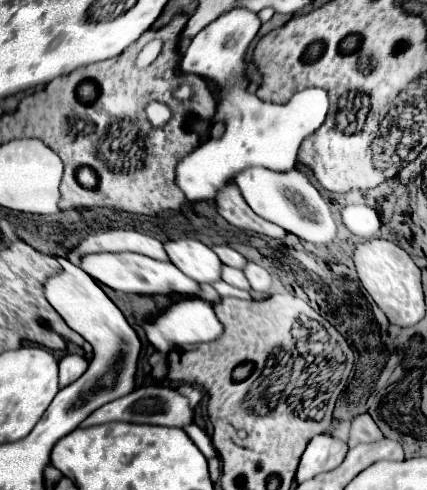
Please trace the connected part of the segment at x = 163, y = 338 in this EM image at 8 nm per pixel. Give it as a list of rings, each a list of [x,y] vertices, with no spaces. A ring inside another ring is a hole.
[[[182,299],[174,305],[170,305],[154,321],[145,322],[143,327],[149,342],[154,345],[157,351],[162,353],[169,353],[172,349],[181,345],[188,345],[188,343],[210,343],[210,341],[218,339],[224,331],[224,327],[218,321],[212,305],[202,301],[202,299]],[[192,307],[194,307],[194,315],[192,315]],[[196,309],[198,309],[198,313],[196,313]]]

